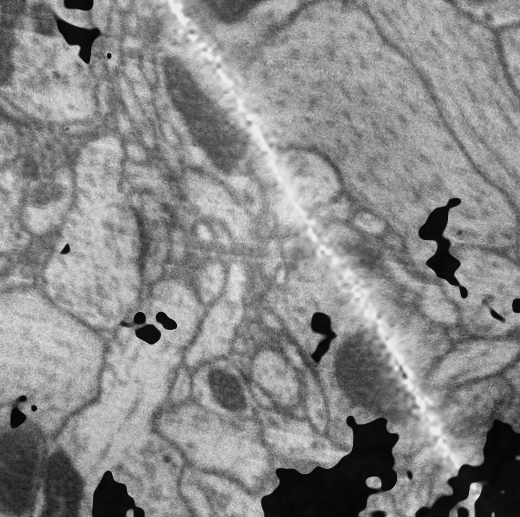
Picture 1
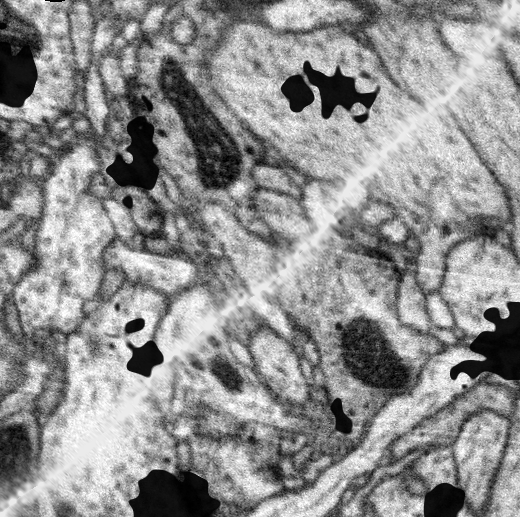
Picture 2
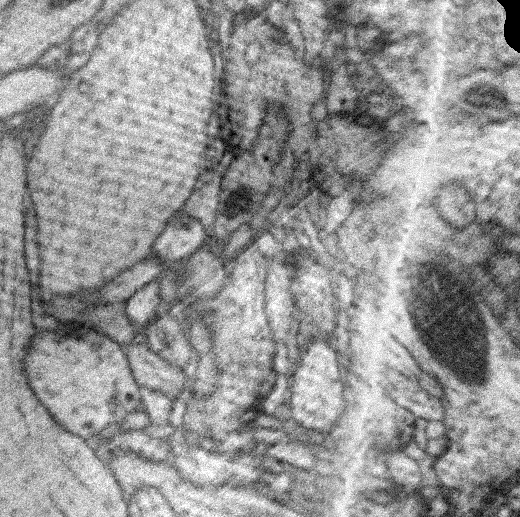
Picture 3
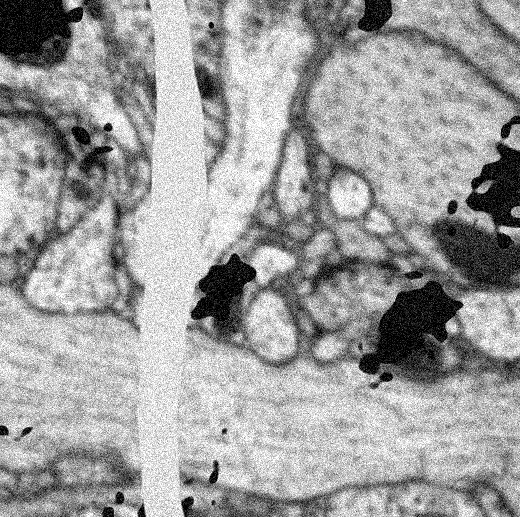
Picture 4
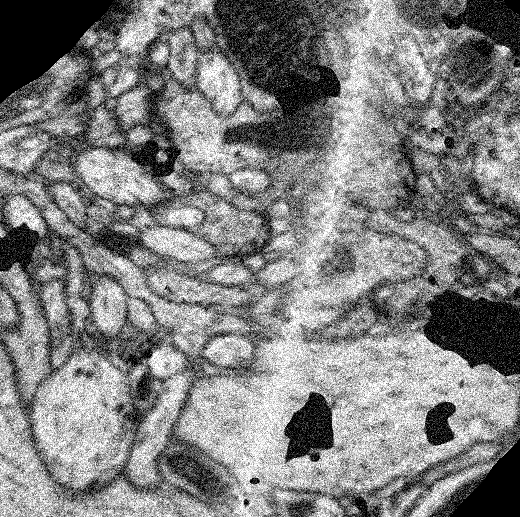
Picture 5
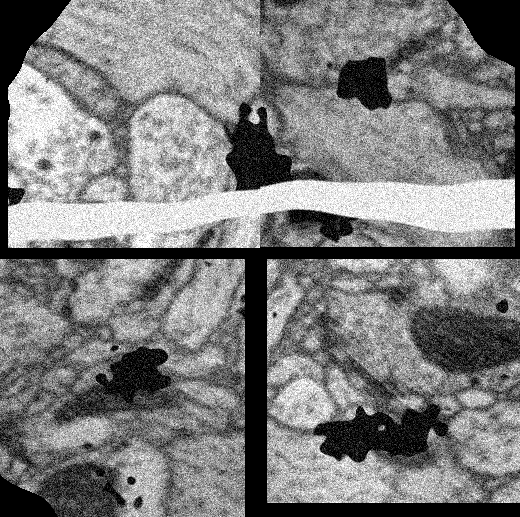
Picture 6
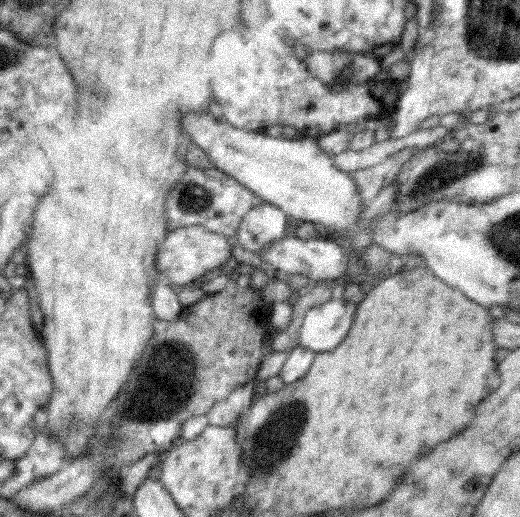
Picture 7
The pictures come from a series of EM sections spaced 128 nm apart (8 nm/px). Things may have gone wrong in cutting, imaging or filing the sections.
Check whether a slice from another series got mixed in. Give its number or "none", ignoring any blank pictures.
none

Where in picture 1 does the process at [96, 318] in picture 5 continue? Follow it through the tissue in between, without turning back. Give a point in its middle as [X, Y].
[330, 56]

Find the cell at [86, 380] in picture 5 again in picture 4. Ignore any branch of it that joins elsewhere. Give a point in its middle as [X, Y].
[508, 324]

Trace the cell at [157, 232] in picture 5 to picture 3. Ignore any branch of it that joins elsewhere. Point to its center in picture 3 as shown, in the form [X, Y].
[279, 307]

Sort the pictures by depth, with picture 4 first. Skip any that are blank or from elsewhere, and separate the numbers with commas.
4, 7, 6, 1, 2, 3, 5

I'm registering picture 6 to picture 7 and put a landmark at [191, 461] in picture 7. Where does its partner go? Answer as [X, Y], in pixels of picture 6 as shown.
[503, 417]

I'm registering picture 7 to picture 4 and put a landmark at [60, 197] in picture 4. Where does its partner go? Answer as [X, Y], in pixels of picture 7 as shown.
[333, 66]

